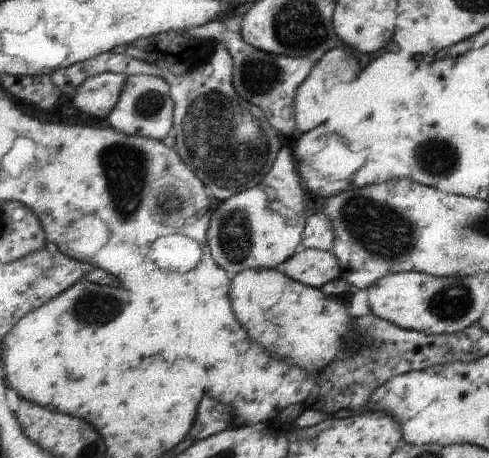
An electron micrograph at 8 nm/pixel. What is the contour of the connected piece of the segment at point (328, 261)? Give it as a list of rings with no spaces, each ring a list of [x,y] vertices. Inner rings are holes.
[[[301,248],[275,270],[287,279],[293,279],[308,287],[316,286],[316,289],[340,276],[338,260],[330,251],[321,249]]]

